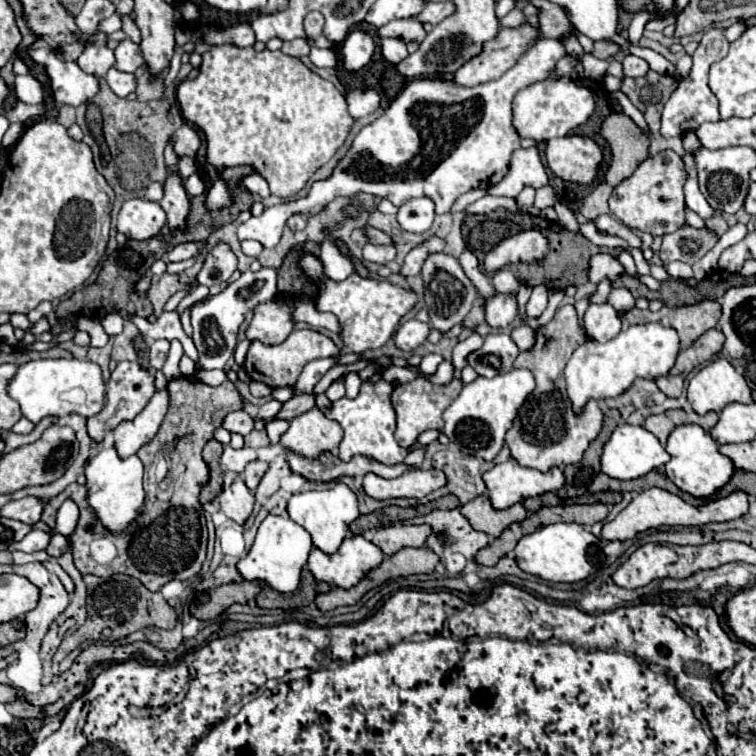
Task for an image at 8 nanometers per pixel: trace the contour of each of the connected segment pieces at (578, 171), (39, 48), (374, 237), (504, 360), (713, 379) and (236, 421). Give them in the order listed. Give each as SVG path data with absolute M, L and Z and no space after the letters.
M552 138L546 146L548 166L562 180L592 184L602 162L602 150L590 138Z
M36 38L32 46L28 48L28 56L36 64L44 66L50 78L50 88L52 88L56 104L80 106L90 102L96 96L98 78L80 70L76 62L64 62L56 58L54 50L44 40Z
M364 226L364 232L366 232L366 236L368 236L368 240L372 242L372 244L394 244L392 242L392 238L388 236L388 234L384 234L382 230L378 230L378 228L372 228L372 226Z
M492 332L484 338L482 348L468 356L468 364L486 378L506 374L512 370L512 364L518 356L518 346L512 342L506 332Z
M718 358L696 372L688 384L687 399L698 414L720 412L730 402L752 402L744 376L726 358Z
M236 410L236 412L230 412L228 416L224 416L222 428L226 428L228 432L238 432L238 434L246 436L254 428L254 420L244 410Z

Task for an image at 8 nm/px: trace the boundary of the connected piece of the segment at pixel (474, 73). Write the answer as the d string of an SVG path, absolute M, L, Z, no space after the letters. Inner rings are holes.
M530 24L520 28L502 28L500 34L484 44L480 56L466 62L456 74L454 82L460 86L478 86L500 78L508 68L512 68L518 58L536 40L538 30Z

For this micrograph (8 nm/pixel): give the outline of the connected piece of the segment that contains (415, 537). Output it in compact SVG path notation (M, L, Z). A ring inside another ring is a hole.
M392 524L392 526L382 526L374 532L372 542L388 556L396 554L398 550L412 546L412 548L420 548L426 544L426 538L430 536L430 526L428 524L420 524L420 526L410 526L410 524Z

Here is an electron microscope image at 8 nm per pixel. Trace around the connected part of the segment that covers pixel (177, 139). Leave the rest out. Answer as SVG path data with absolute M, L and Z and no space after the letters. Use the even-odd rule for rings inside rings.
M182 124L170 140L178 156L194 156L200 148L200 136L190 124Z

